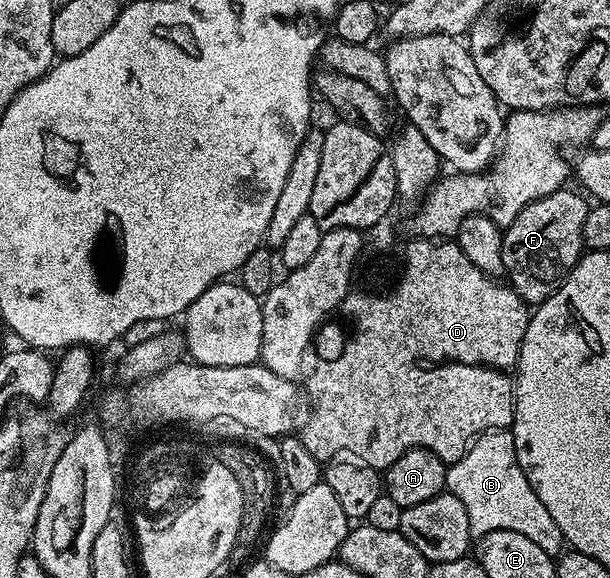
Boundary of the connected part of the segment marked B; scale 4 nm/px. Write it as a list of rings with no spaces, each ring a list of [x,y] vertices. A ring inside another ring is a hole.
[[[492,428],[470,441],[466,453],[446,469],[445,491],[451,492],[464,505],[468,514],[471,537],[477,538],[492,530],[516,530],[544,550],[557,557],[563,551],[564,541],[560,526],[552,522],[552,514],[544,510],[544,502],[536,498],[536,490],[524,478],[520,462],[516,462],[516,442],[513,431]]]

